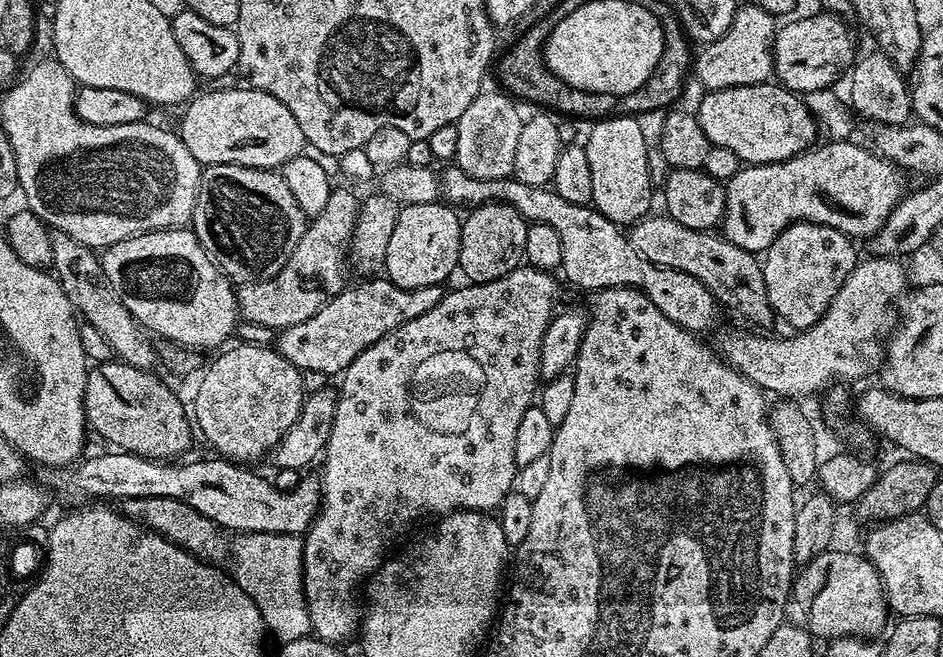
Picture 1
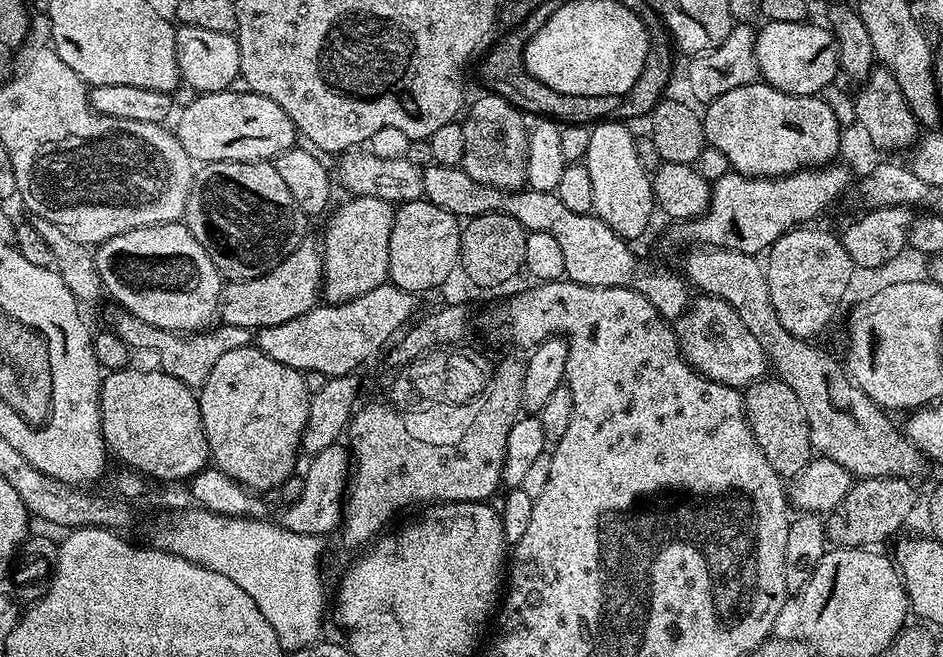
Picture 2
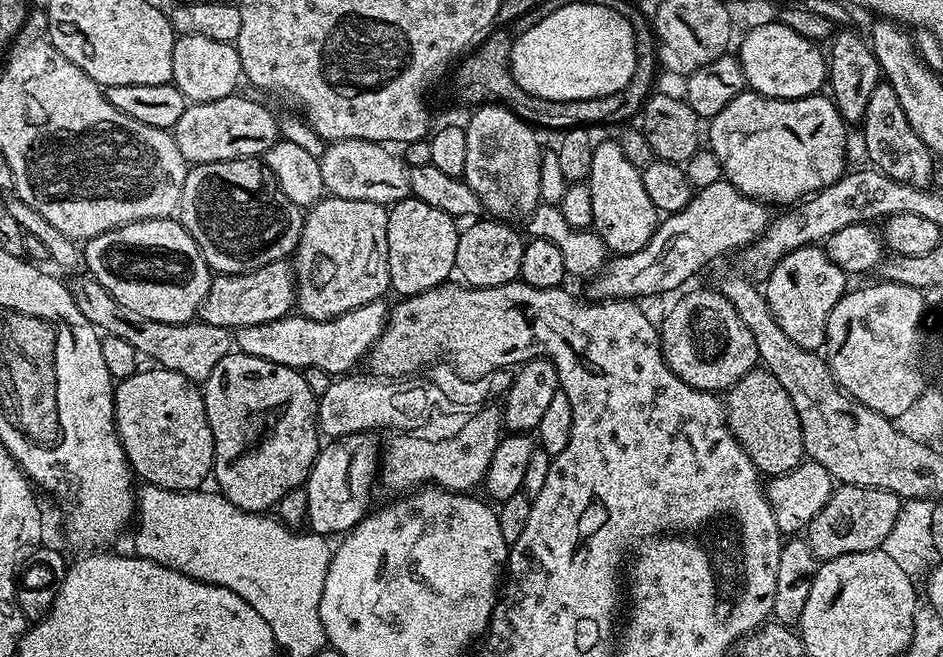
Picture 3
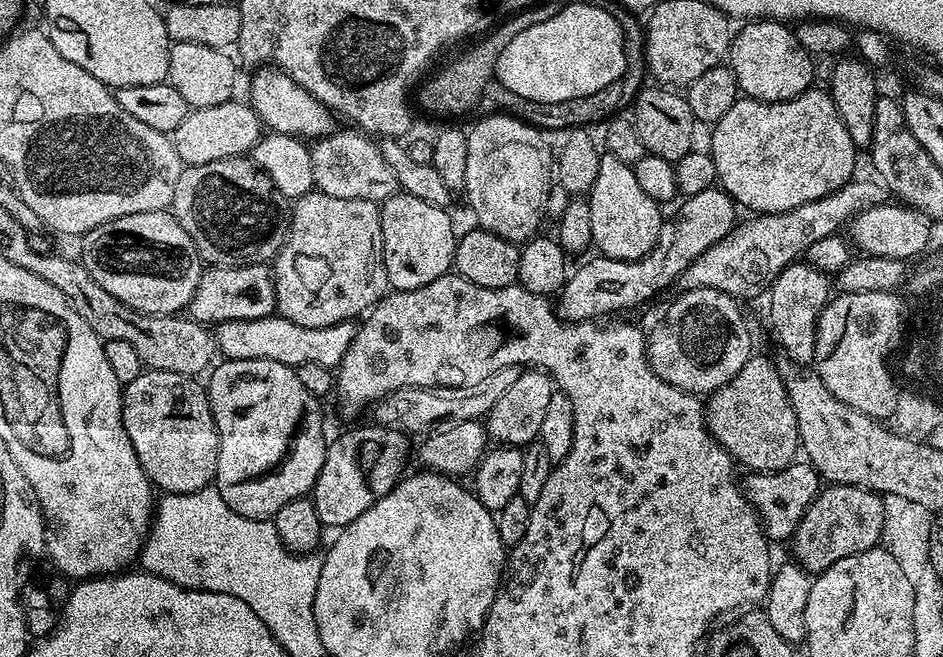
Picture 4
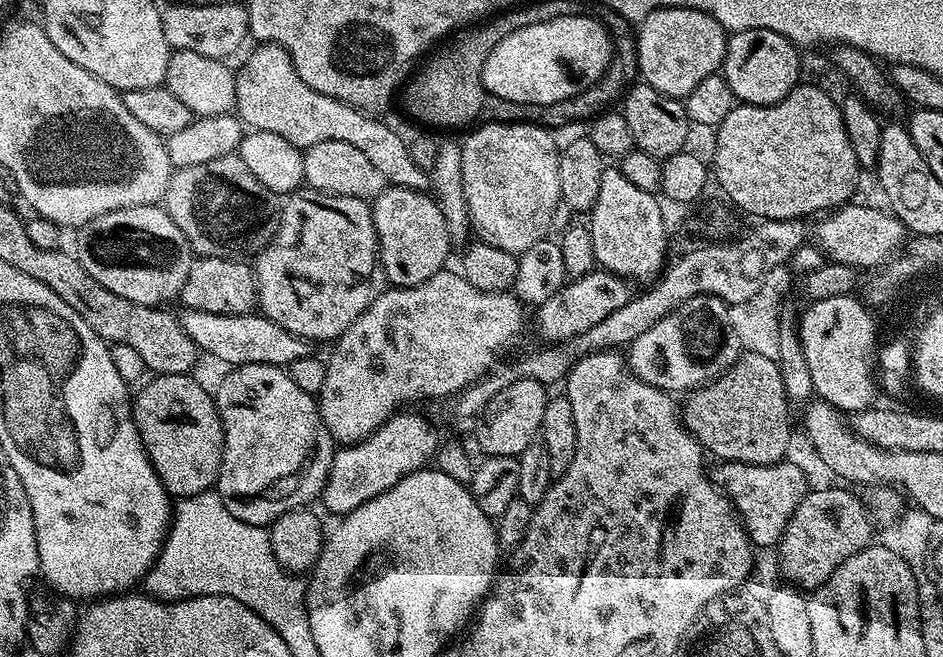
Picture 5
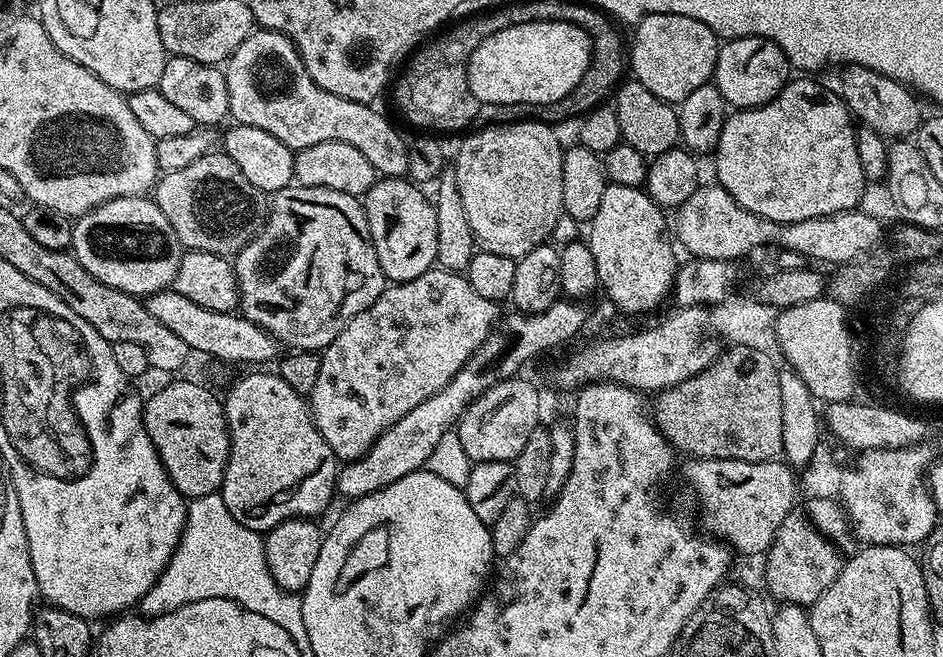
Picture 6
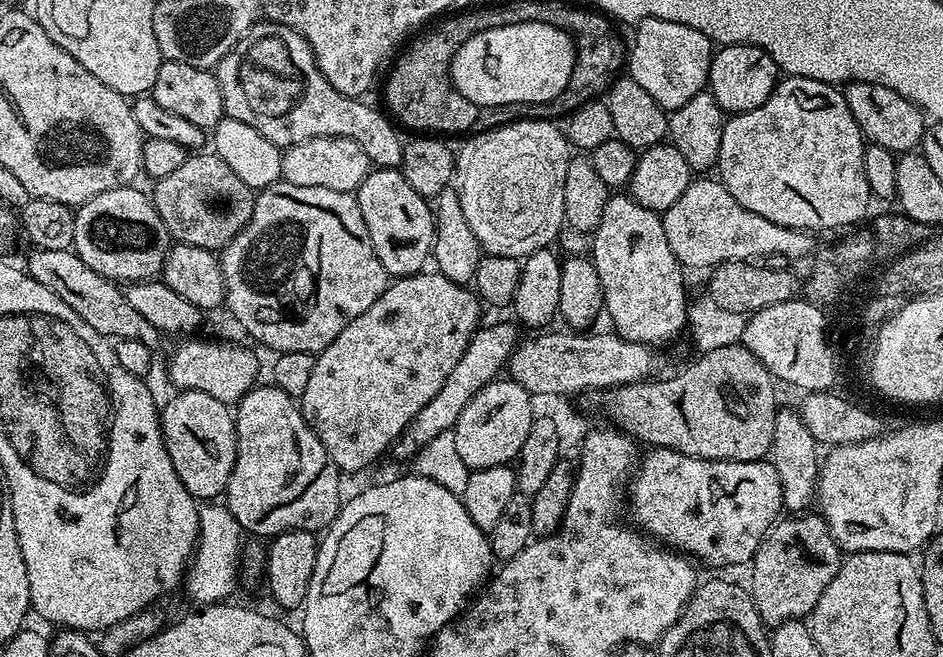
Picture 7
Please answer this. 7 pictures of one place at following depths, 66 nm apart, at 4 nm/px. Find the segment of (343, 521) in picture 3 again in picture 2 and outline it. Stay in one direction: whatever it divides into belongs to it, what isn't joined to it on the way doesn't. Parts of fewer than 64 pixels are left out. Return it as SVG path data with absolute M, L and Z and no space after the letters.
M335 443L315 453L309 460L312 461L308 464L308 472L303 473L302 494L293 504L283 509L285 512L278 517L278 523L291 532L324 538L327 532L335 533L342 523L350 475L350 452L347 447Z

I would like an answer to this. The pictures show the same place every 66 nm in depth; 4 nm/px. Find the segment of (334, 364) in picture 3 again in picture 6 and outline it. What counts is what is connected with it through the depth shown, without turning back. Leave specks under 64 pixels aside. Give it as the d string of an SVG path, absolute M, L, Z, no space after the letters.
M173 287L163 288L161 292L147 297L146 303L150 314L154 314L162 326L170 326L170 330L174 330L174 334L178 334L178 338L182 338L193 353L201 352L204 356L213 356L228 364L252 364L248 366L264 366L267 360L275 361L281 355L280 341L262 330L262 326L247 320L243 314L206 310L206 306L190 302L190 298L178 294Z

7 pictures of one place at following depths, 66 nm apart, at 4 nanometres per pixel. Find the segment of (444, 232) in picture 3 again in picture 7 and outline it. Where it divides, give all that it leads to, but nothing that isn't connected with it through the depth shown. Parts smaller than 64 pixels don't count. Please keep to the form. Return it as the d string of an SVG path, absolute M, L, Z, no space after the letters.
M373 167L354 195L362 210L362 222L366 222L374 254L389 277L415 276L427 265L424 263L429 263L432 242L436 239L433 205L406 182L399 168Z

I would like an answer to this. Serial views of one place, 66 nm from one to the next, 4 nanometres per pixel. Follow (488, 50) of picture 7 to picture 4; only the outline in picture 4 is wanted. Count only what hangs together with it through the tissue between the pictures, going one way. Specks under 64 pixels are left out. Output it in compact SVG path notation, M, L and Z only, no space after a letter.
M568 2L556 16L538 22L528 30L523 30L522 34L515 35L510 42L506 42L504 51L498 54L495 61L494 80L518 94L519 98L529 99L531 102L566 102L610 86L622 78L626 68L624 34L615 11L607 12L596 4Z

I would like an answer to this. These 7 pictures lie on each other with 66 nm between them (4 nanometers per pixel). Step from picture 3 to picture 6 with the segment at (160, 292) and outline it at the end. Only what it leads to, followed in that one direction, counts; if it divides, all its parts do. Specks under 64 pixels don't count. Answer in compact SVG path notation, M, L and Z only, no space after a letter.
M142 195L107 200L84 216L75 217L73 224L70 251L98 282L137 298L172 287L185 249L155 199Z

